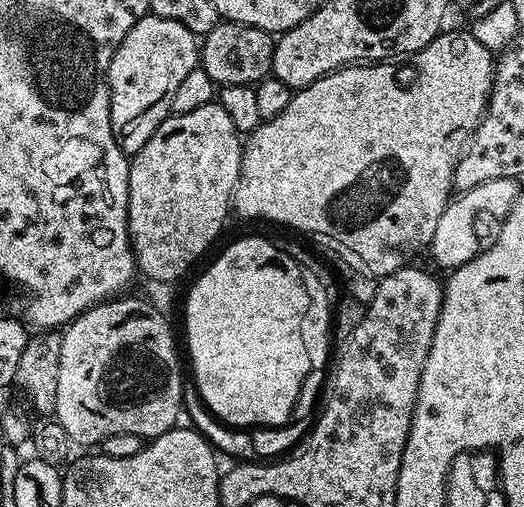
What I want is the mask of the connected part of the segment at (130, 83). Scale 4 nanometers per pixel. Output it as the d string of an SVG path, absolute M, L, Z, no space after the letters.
M190 31L187 37L187 67L131 65L131 34L125 33L107 70L107 84L111 90L111 132L124 155L135 155L145 145L145 141L153 137L161 121L165 121L171 114L173 96L177 94L181 81L193 68L200 66L200 63L201 43Z

